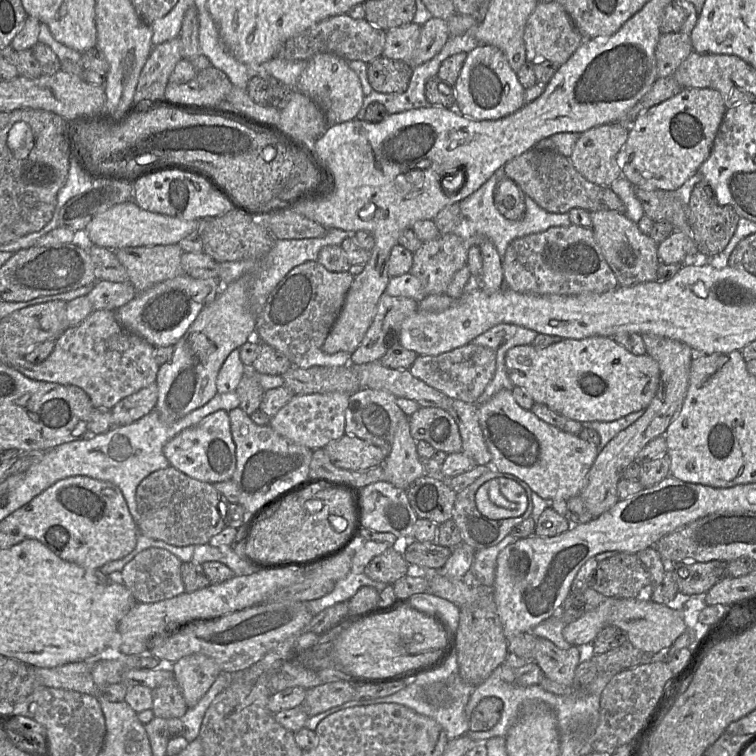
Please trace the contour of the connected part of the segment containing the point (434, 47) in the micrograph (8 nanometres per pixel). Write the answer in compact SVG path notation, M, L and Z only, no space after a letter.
M433 16L421 27L420 38L410 62L413 67L434 58L449 38L448 23L441 18Z

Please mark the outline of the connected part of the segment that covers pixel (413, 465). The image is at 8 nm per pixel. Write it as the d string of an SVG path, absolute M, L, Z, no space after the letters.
M402 415L390 451L381 463L386 481L403 490L416 479L427 475L417 453L416 441L411 436L408 418Z

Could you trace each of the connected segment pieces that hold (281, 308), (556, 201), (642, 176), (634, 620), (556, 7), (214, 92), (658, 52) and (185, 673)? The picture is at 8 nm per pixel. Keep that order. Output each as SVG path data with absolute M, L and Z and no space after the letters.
M318 261L293 268L273 289L257 317L255 338L283 353L293 363L296 356L323 346L343 307L353 276L331 272Z
M532 149L507 162L502 172L513 180L524 194L550 213L565 214L573 208L582 208L589 213L613 210L625 213L625 205L610 187L600 186L585 179L571 161L556 151Z
M711 88L681 89L671 98L650 107L629 127L621 158L621 175L635 188L671 191L681 188L708 158L726 109L721 94Z
M646 595L637 598L618 598L609 614L609 624L622 629L629 642L637 649L653 657L661 657L671 649L678 637L688 630L683 618L683 609L675 610L666 605L657 604Z
M539 1L525 26L524 42L527 61L548 60L561 66L570 59L584 40L585 37L576 27L570 15L559 3L556 1Z
M214 66L197 72L189 82L169 83L165 87L164 98L172 102L191 105L216 105L223 102L233 88L226 74Z
M683 32L661 33L655 50L658 78L672 76L692 51L689 35Z
M203 654L185 656L173 663L173 677L189 708L200 701L221 672L218 663Z

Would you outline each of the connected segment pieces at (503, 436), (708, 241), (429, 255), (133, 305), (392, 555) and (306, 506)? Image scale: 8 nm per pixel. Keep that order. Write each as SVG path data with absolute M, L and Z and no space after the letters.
M500 390L478 406L479 424L489 452L492 467L524 481L542 499L568 500L580 496L585 480L599 453L598 447L579 436L564 432L520 407L510 390Z
M698 175L690 191L687 217L697 250L706 259L724 250L740 218L733 207L717 202L709 184Z
M453 233L440 234L434 240L422 242L421 247L413 253L413 264L410 272L419 279L425 297L446 294L455 273L466 265L467 253L464 241Z
M186 274L158 283L151 288L138 292L137 296L115 310L118 323L130 333L133 333L154 347L174 346L187 332L199 313L219 294L223 284L219 278L198 279Z
M387 548L382 554L375 556L365 567L364 574L370 579L392 585L407 575L411 566L403 555L393 548Z
M311 486L285 498L254 526L245 542L248 562L307 564L346 546L359 525L358 496L348 490Z

